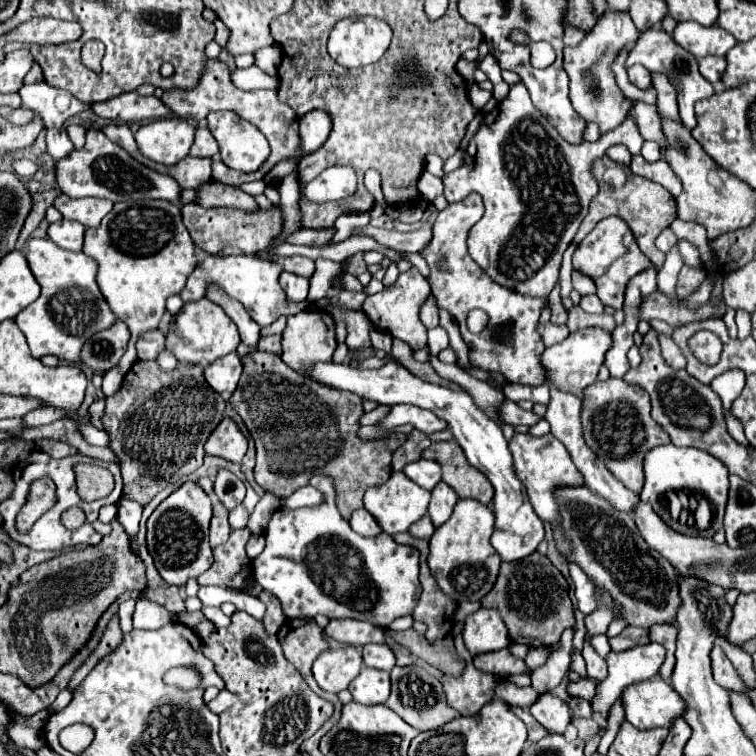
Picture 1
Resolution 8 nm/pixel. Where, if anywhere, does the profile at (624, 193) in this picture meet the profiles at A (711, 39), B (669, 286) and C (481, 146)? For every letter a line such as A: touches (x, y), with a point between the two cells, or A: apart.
A: apart
B: touches (664, 262)
C: touches (593, 198)

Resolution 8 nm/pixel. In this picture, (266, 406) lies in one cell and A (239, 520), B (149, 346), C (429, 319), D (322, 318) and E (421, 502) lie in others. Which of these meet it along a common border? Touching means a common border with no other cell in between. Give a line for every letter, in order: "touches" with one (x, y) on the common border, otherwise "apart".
A: apart
B: apart
C: apart
D: touches (290, 366)
E: touches (373, 486)

